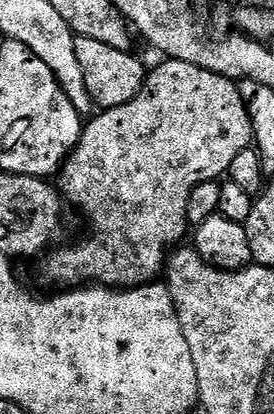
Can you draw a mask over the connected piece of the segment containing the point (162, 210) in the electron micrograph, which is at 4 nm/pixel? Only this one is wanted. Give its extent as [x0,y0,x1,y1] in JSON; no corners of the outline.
[39,59,253,290]

